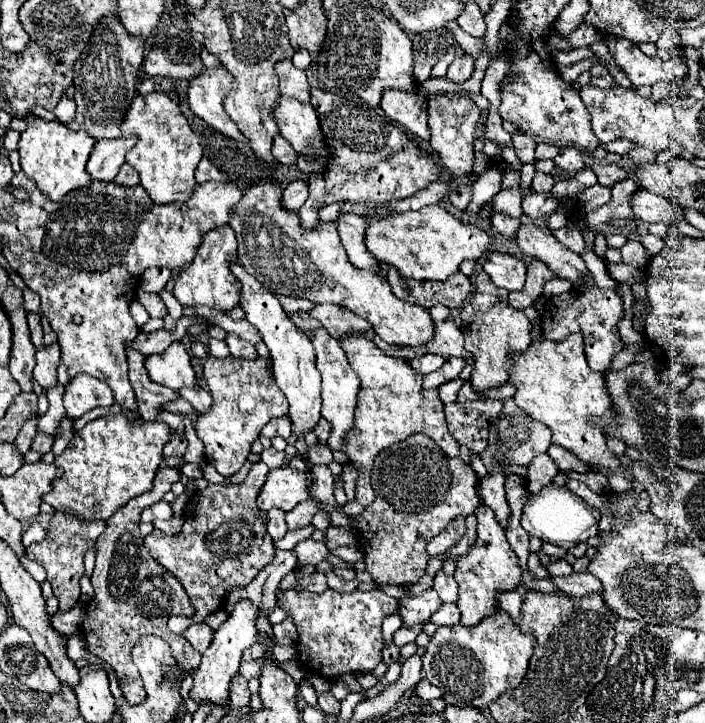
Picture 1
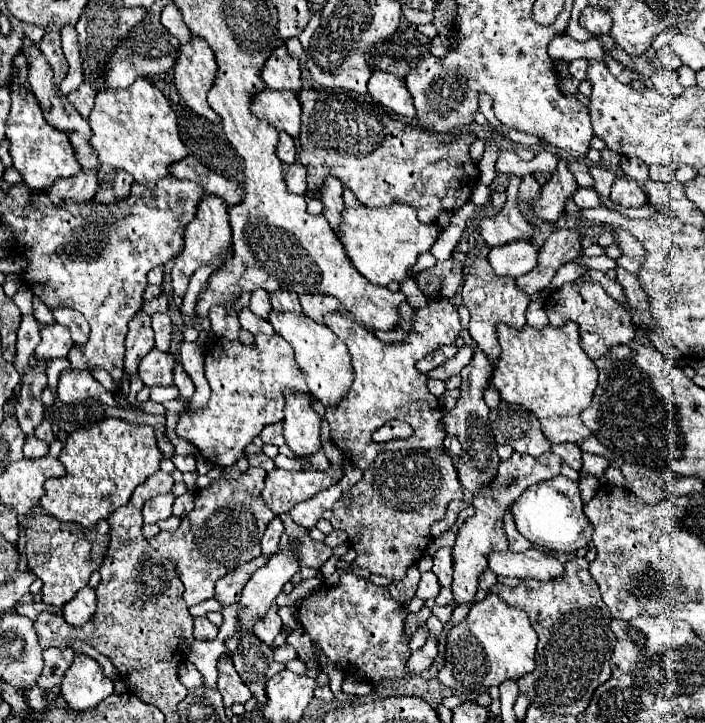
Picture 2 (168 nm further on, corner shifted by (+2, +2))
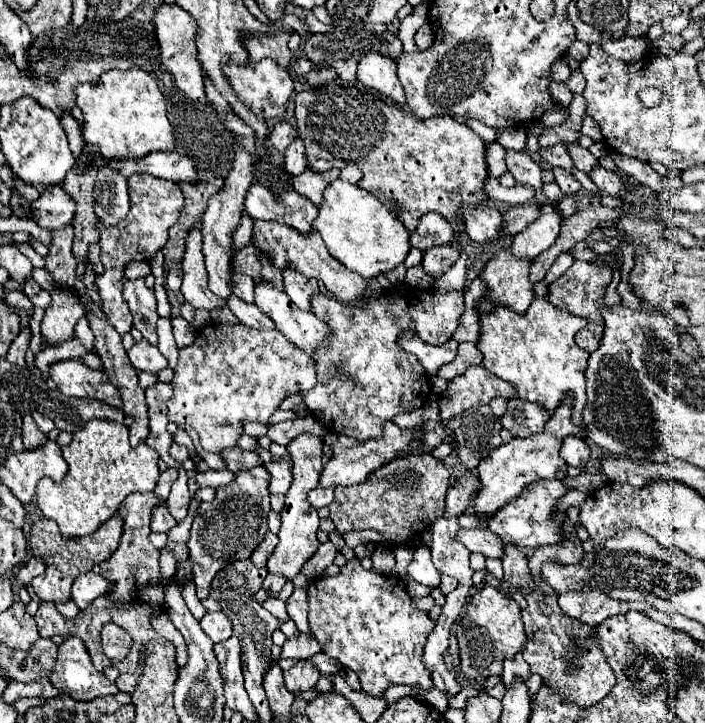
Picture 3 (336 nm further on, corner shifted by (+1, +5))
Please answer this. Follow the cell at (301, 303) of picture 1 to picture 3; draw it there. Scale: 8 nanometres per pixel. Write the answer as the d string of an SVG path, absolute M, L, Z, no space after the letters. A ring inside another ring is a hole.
M233 259L231 262L231 281L233 281L233 293L239 297L239 299L243 299L245 303L253 303L253 289L255 289L255 285L253 285L253 279L249 279L245 273L235 273L233 270Z

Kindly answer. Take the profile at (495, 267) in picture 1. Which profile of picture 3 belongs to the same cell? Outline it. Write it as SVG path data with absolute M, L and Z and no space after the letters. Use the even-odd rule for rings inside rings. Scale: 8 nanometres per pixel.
M545 203L539 209L539 217L529 223L529 227L513 237L513 255L515 257L537 257L541 251L551 247L559 237L559 211L553 203Z

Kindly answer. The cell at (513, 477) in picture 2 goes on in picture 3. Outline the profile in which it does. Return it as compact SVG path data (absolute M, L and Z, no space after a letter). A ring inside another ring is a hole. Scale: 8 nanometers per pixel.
M567 393L563 397L563 403L557 407L557 411L551 415L549 423L545 425L545 431L541 431L539 435L533 435L533 437L527 437L527 439L513 437L509 443L503 443L501 447L493 449L487 455L487 459L483 459L479 463L477 473L481 479L481 491L477 493L477 497L473 501L477 513L495 513L505 503L511 503L513 499L517 499L523 493L523 489L535 481L567 477L567 463L559 455L561 443L569 435L583 435L587 431L585 425L581 427L571 421L571 413L573 413L571 401L573 401L573 395Z

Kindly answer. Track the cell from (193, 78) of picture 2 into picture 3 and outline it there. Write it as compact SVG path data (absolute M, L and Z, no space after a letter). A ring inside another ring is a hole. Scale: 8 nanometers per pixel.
M161 3L155 9L155 35L161 49L161 61L173 75L177 87L191 97L193 101L205 101L203 95L203 73L197 61L197 47L195 47L195 19L191 19L177 3Z

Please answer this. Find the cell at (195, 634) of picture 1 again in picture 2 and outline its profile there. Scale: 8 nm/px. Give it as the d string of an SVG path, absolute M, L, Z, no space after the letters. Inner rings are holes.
M194 618L194 638L202 642L216 640L218 628L208 618Z

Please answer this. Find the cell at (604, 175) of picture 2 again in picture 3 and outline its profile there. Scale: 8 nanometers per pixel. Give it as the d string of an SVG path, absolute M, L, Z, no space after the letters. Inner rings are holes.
M567 143L567 151L569 151L569 157L573 159L573 165L583 173L591 171L591 167L595 167L597 163L597 159L589 153L589 149L583 149L579 143Z

